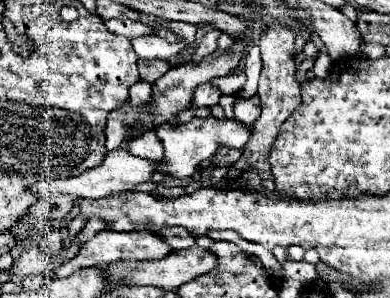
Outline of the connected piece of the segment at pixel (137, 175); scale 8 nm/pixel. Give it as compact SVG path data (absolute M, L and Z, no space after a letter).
M115 150L109 152L103 160L103 164L99 168L93 168L91 172L83 172L83 176L75 176L75 178L67 178L67 180L41 180L39 184L35 184L31 190L37 192L39 196L51 196L55 192L63 192L63 194L73 194L79 198L105 198L117 192L125 192L125 190L133 190L143 182L149 182L155 174L155 170L159 170L163 162L153 162L153 160L145 160L145 158L137 158L131 156L127 150Z

